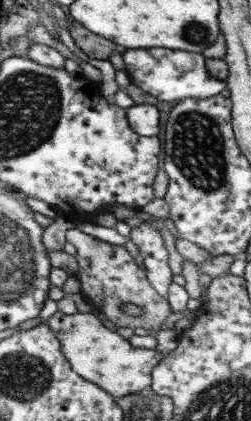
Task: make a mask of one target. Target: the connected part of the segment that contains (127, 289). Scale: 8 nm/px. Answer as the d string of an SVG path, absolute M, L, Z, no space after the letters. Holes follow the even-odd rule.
M77 228L68 230L67 241L77 249L75 258L79 268L76 276L81 283L81 293L93 303L93 311L104 313L108 320L126 332L136 327L156 331L158 325L170 316L170 302L153 287L147 272L136 264L133 253L125 245L102 242ZM124 304L134 304L142 308L142 315L135 318L126 314L122 310Z

